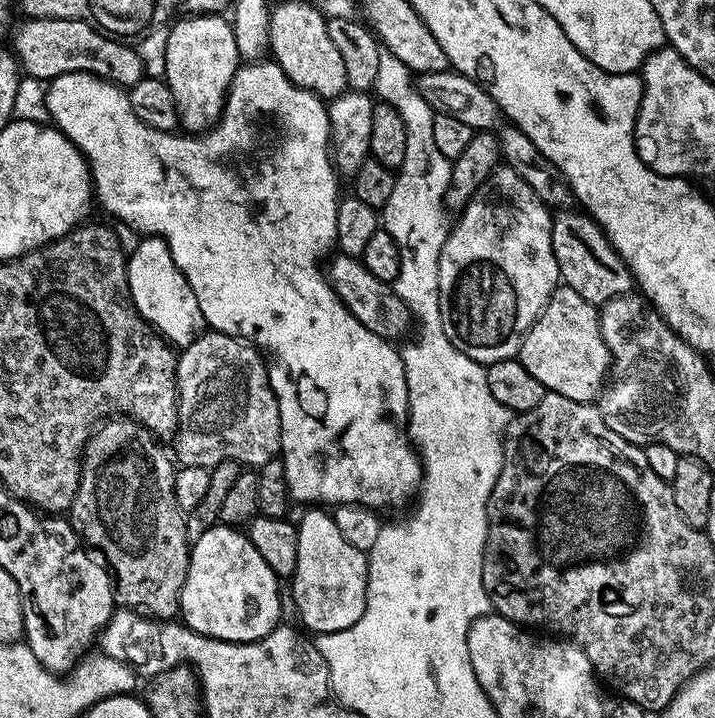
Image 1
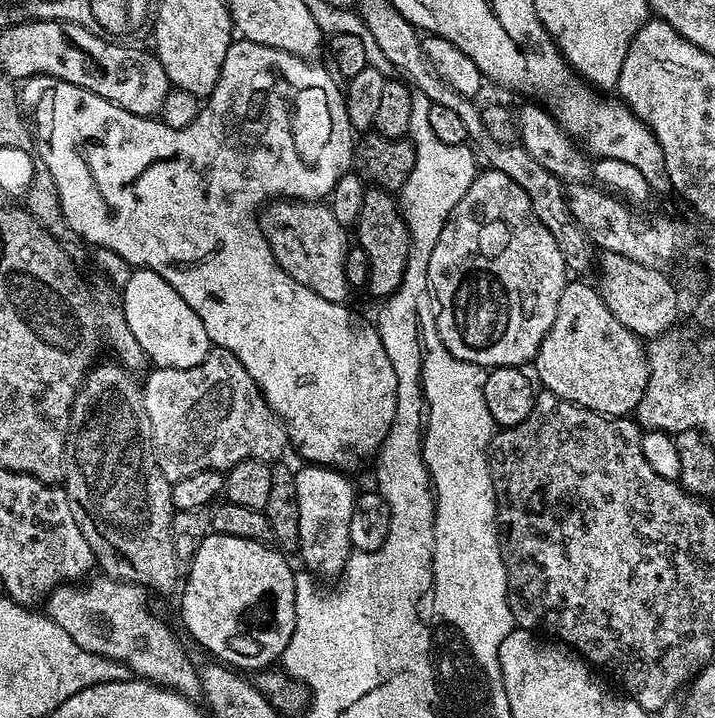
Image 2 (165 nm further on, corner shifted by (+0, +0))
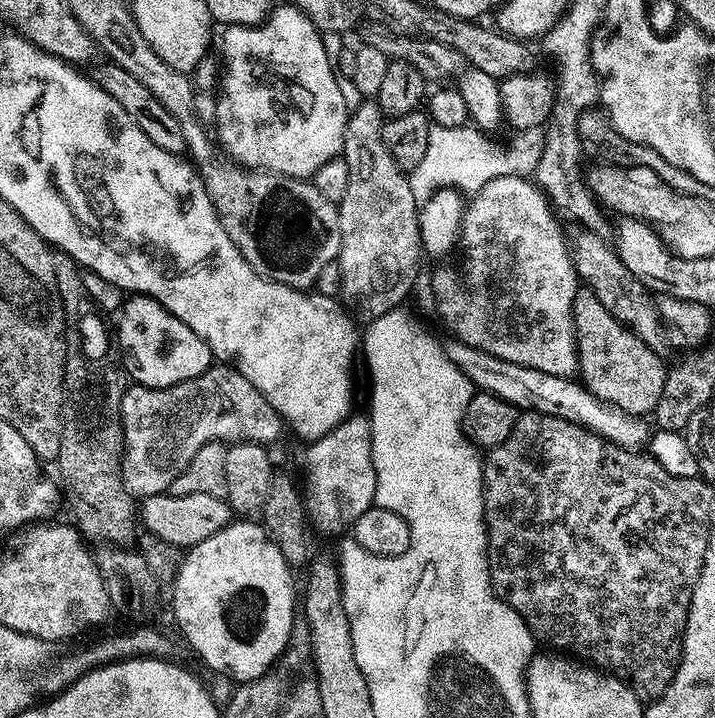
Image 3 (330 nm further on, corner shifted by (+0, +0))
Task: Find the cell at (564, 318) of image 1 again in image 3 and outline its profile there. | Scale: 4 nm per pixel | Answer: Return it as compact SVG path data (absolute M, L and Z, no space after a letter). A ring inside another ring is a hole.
M581 287L572 300L572 331L576 333L578 376L584 387L602 403L632 416L644 418L652 414L662 397L666 375L661 353L650 350L642 338L618 323L614 314L586 287Z

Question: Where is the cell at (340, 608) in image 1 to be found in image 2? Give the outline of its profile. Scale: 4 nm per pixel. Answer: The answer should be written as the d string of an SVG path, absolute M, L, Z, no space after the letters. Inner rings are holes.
M308 464L307 466L304 466L304 469L299 469L299 471L296 472L296 485L298 486L298 542L300 543L300 547L298 549L298 557L300 556L301 562L304 563L301 565L303 565L303 567L307 569L307 571L315 574L317 577L339 577L340 573L343 572L344 567L346 566L348 557L351 556L354 551L352 543L350 542L350 514L354 510L354 502L356 501L358 492L357 489L352 489L351 482L348 481L347 478L344 477L340 472L343 471L337 470L332 466L325 466L323 464Z

